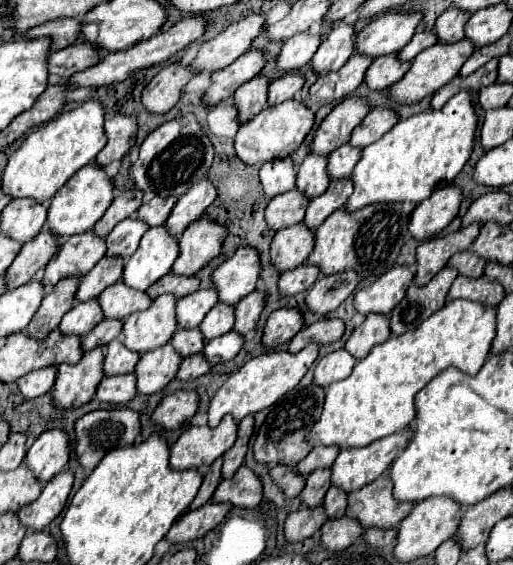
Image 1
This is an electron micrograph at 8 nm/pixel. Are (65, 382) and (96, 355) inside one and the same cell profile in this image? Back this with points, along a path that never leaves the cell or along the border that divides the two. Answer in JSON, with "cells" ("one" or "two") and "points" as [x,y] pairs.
{"cells":"one","points":[[79,369]]}

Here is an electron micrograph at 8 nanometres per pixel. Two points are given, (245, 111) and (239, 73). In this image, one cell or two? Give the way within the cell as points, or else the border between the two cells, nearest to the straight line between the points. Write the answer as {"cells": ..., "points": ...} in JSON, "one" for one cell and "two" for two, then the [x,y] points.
{"cells":"two","points":[[231,100],[239,86],[246,84],[251,78],[259,75]]}

